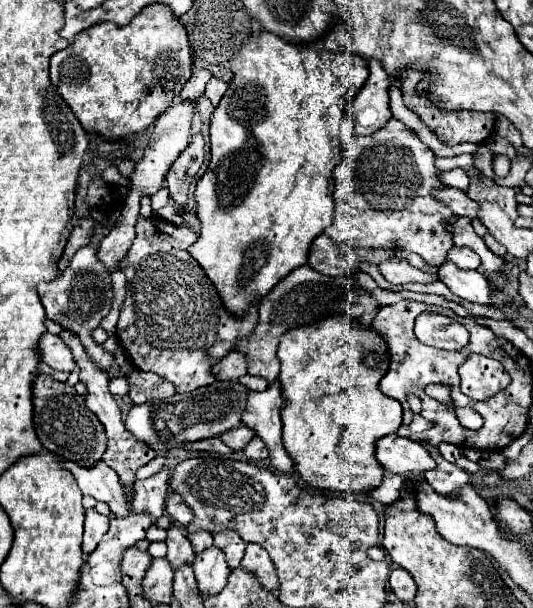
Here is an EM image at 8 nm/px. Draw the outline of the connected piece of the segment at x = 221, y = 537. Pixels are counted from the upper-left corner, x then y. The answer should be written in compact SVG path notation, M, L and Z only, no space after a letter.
M224 530L224 532L214 534L214 546L222 548L230 570L234 570L234 568L240 566L242 554L246 552L246 542L234 530Z

